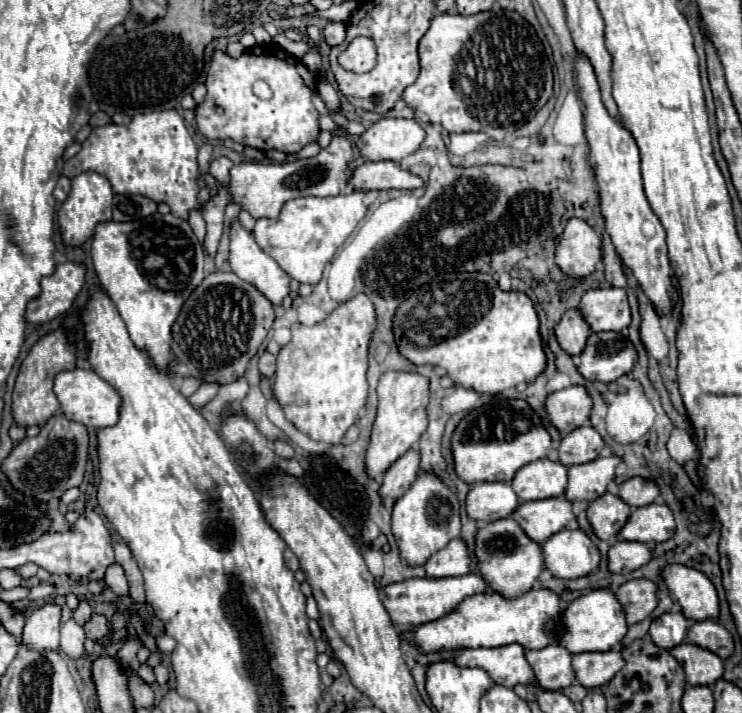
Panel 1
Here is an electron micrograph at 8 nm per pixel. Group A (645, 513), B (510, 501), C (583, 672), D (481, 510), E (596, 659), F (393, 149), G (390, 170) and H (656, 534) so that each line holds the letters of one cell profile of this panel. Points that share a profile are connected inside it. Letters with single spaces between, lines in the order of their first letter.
A H
B D
C E
F
G

